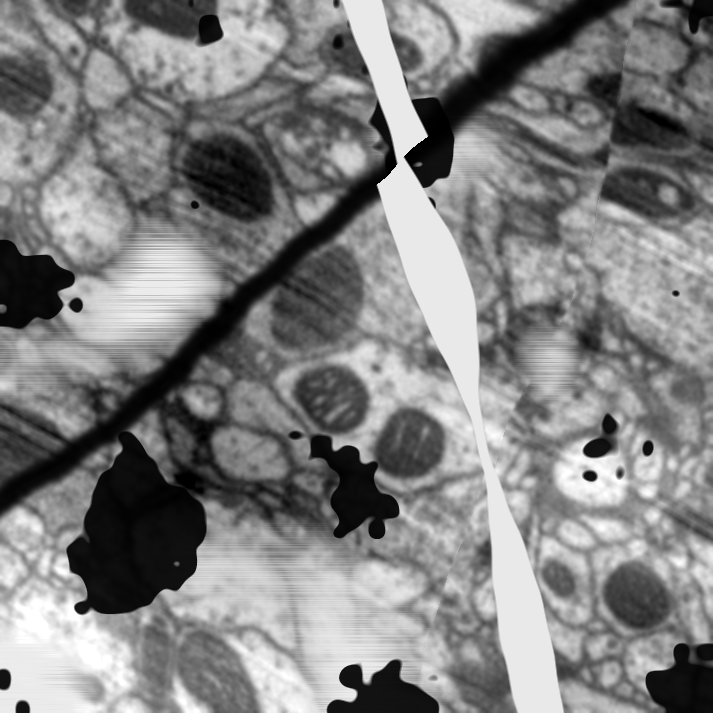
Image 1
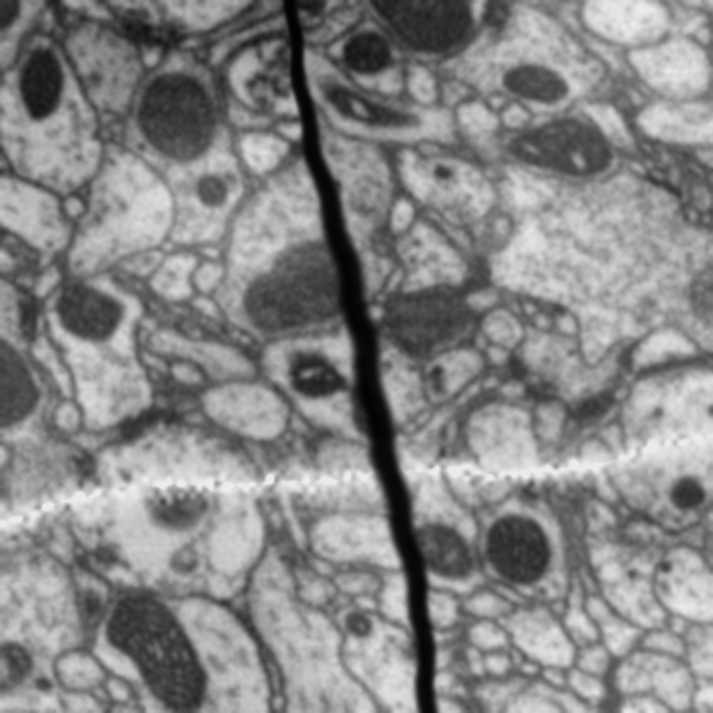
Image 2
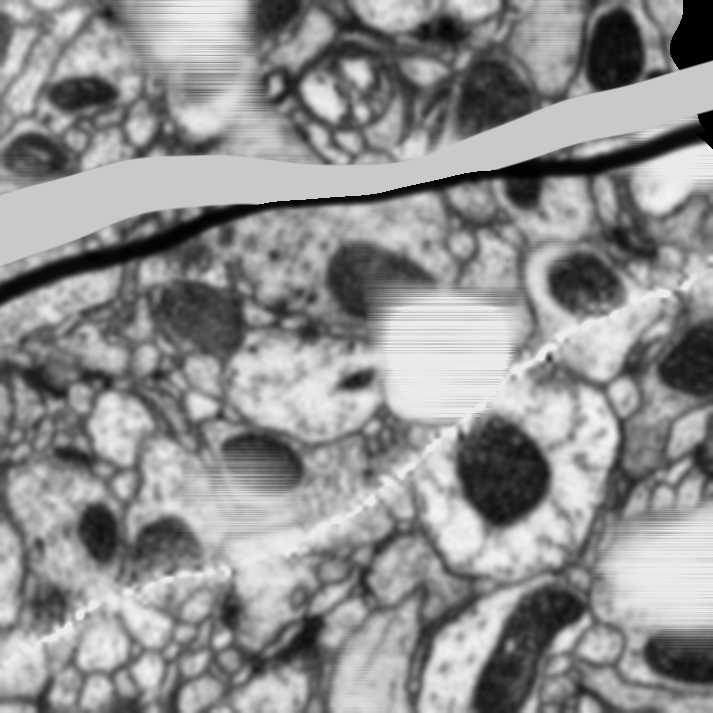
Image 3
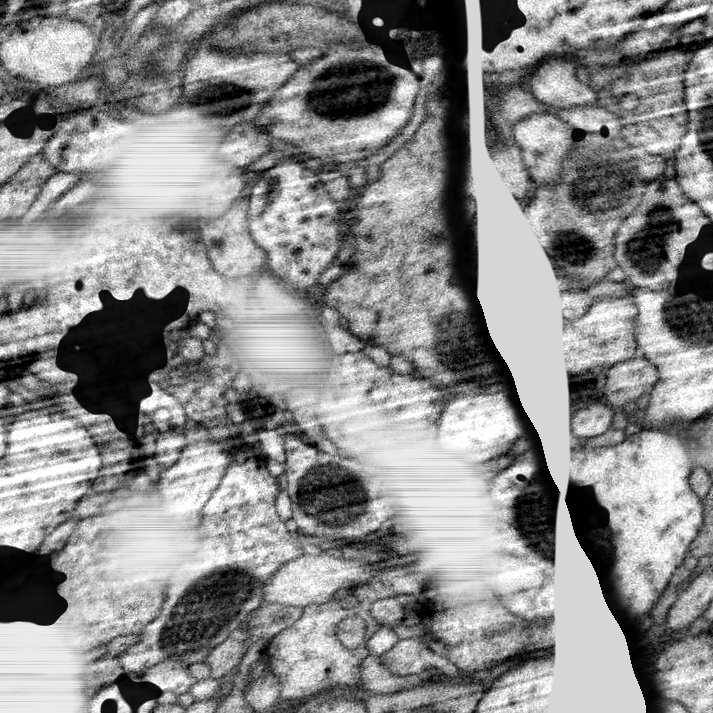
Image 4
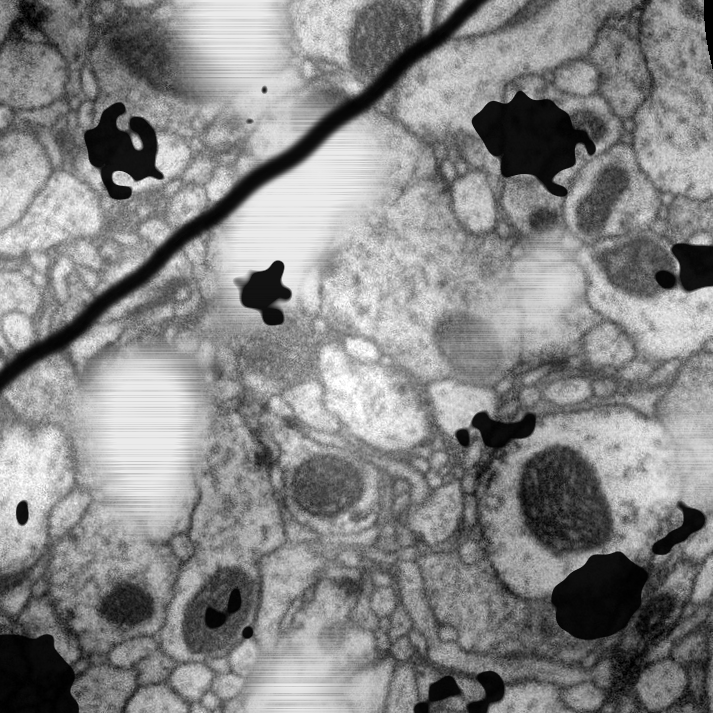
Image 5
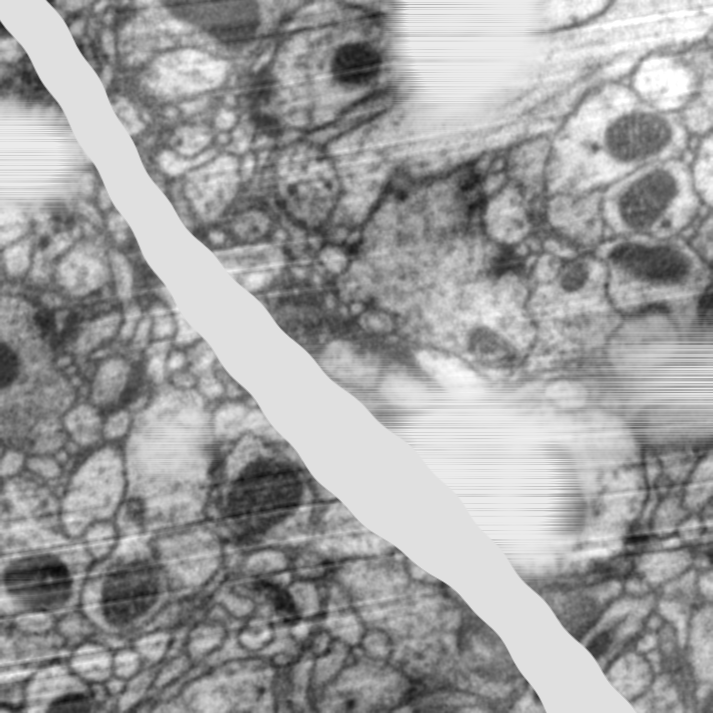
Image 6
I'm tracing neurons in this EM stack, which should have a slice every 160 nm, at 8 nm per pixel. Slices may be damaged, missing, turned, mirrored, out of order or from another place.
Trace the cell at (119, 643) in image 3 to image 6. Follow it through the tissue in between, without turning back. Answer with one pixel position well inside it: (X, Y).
(62, 705)

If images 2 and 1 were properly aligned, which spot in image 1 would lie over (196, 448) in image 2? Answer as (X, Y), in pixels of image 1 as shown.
(217, 490)

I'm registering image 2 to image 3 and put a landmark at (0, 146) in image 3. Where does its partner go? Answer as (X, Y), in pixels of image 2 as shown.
(599, 130)

